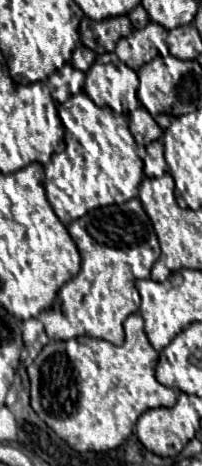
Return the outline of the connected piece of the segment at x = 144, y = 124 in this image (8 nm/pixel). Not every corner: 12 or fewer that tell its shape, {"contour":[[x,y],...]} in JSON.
{"contour":[[139,107],[129,117],[137,145],[147,147],[163,137],[147,109]]}

